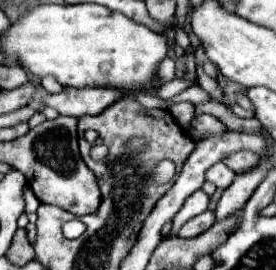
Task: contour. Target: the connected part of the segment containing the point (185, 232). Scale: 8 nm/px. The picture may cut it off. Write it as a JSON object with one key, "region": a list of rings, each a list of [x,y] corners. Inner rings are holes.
{"region":[[[206,210],[206,212],[202,212],[202,214],[194,216],[192,220],[188,220],[188,222],[176,232],[176,236],[194,238],[194,236],[206,232],[214,222],[216,222],[216,220],[214,220],[214,212],[212,212],[212,210]]]}

